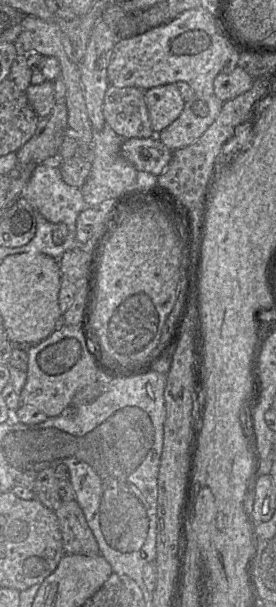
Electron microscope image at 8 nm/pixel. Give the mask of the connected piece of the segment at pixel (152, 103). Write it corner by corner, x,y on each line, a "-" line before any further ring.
175,83
152,87
144,95
154,133
168,127
184,108
185,101

